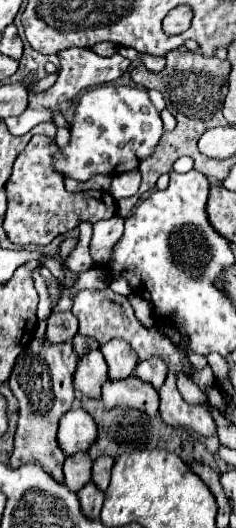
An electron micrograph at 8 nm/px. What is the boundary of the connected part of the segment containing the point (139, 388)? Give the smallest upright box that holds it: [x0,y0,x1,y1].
[102,375,158,417]

